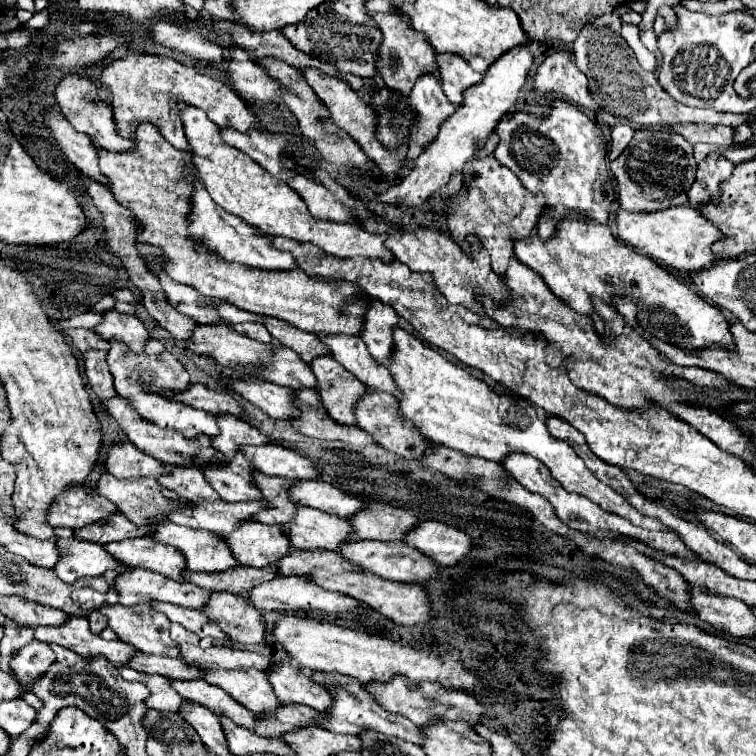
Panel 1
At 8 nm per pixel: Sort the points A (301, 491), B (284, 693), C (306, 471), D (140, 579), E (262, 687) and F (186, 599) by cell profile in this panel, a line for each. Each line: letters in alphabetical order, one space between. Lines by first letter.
A
B
C
D F
E

